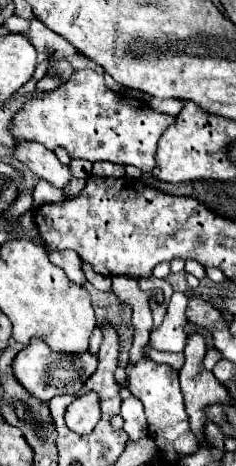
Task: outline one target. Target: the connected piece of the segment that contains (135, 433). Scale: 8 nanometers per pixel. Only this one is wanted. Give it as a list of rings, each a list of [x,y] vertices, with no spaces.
[[[124,401],[122,403],[123,430],[127,433],[130,441],[138,441],[148,435],[148,424],[144,407],[138,401]]]

